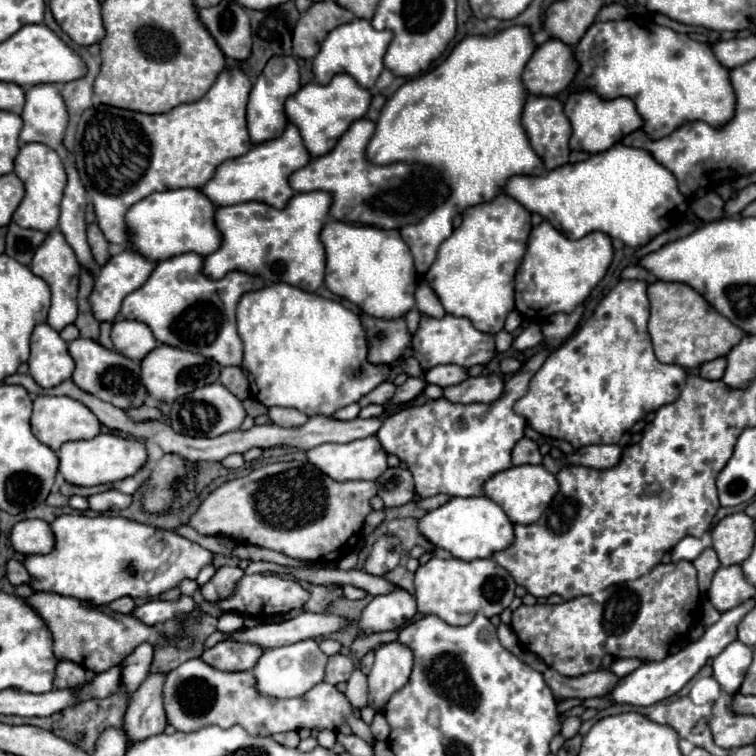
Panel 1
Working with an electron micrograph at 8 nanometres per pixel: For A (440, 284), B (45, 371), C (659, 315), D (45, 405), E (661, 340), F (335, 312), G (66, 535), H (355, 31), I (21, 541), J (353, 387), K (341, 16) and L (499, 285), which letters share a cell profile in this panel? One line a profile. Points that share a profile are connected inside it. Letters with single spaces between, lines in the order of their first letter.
A L
B
C E
D
F J
G
H
I
K

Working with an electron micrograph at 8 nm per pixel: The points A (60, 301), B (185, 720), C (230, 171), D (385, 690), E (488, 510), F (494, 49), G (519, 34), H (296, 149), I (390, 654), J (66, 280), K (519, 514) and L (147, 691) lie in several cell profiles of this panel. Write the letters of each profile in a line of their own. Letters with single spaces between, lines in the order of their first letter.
A J
B
C H
D I
E
F G
K
L

